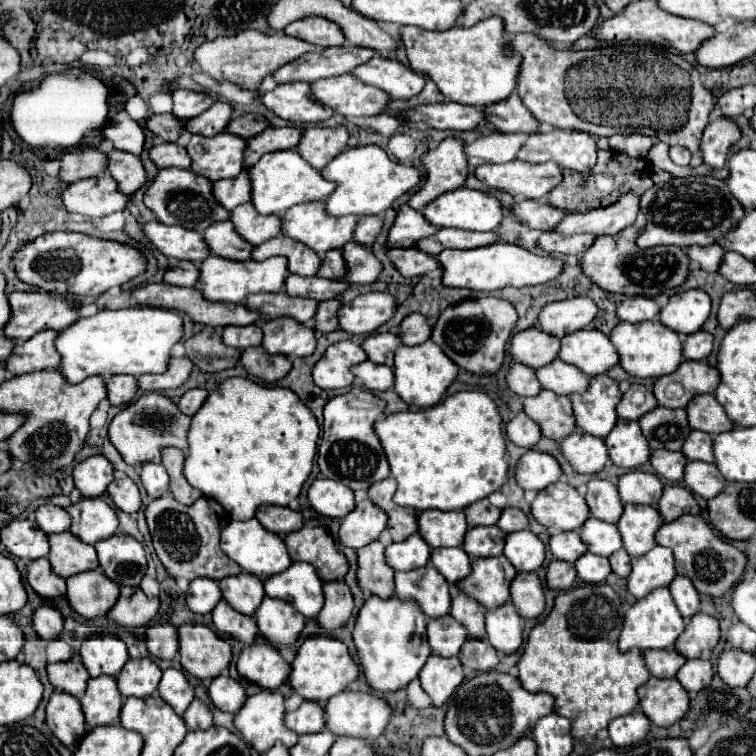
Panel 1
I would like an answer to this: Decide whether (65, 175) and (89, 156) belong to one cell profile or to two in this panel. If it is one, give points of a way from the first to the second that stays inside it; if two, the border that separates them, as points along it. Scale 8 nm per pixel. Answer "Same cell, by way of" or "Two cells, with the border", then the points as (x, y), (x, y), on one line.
Same cell, by way of (76, 164)

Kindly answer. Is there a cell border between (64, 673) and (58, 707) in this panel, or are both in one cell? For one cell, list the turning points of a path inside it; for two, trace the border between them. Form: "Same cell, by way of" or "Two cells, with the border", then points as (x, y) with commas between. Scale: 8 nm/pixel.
Two cells, with the border (55, 691), (68, 693), (69, 695), (73, 695), (73, 697), (80, 698)

